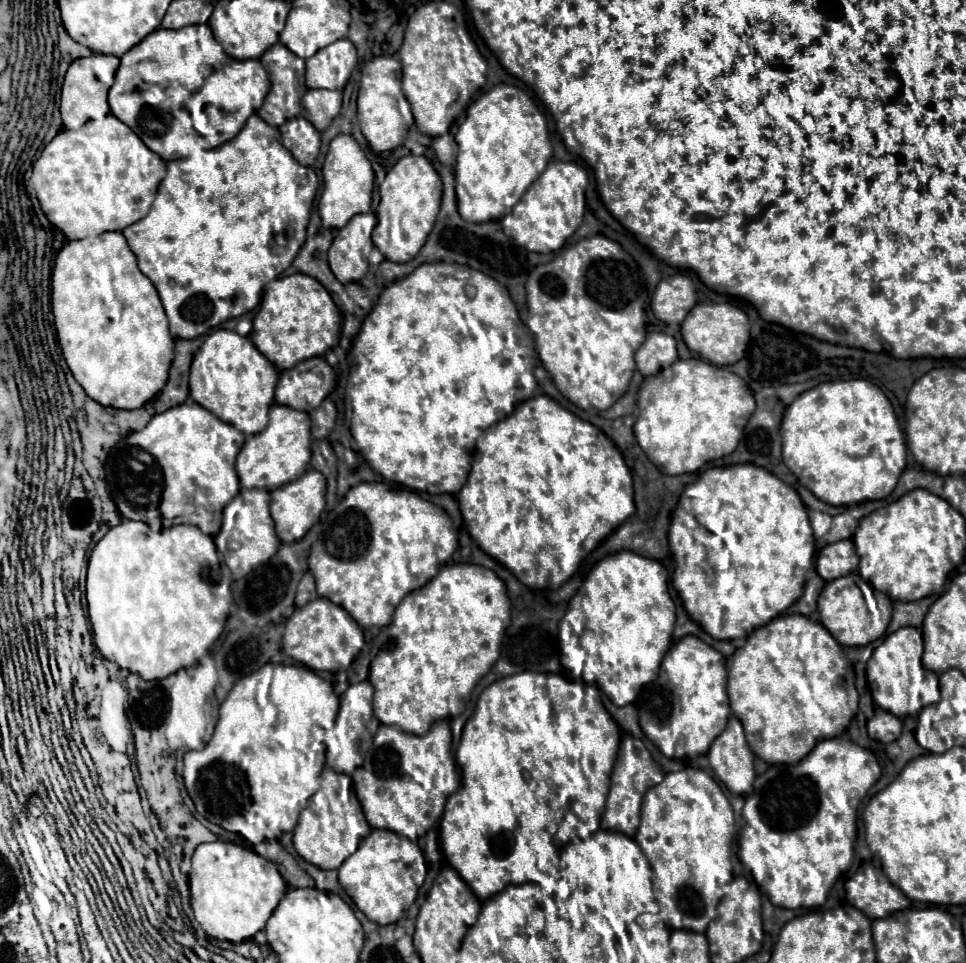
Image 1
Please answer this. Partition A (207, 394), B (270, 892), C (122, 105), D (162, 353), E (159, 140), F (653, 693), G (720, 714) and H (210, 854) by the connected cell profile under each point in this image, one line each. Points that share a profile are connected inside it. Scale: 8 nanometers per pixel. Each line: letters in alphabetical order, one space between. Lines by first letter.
A
B H
C E
D
F G

